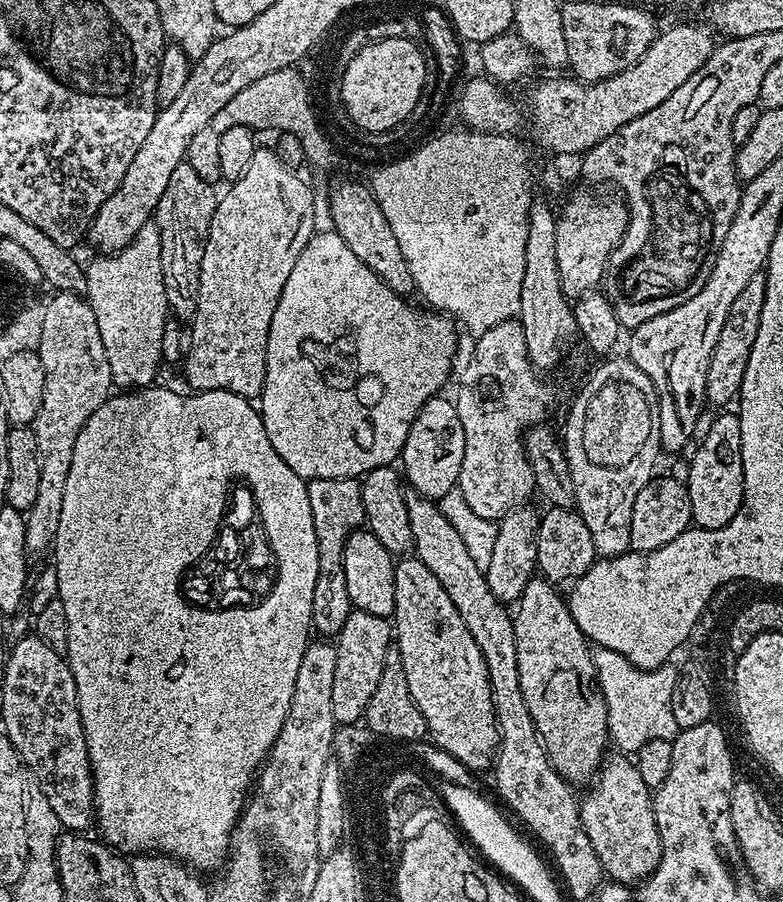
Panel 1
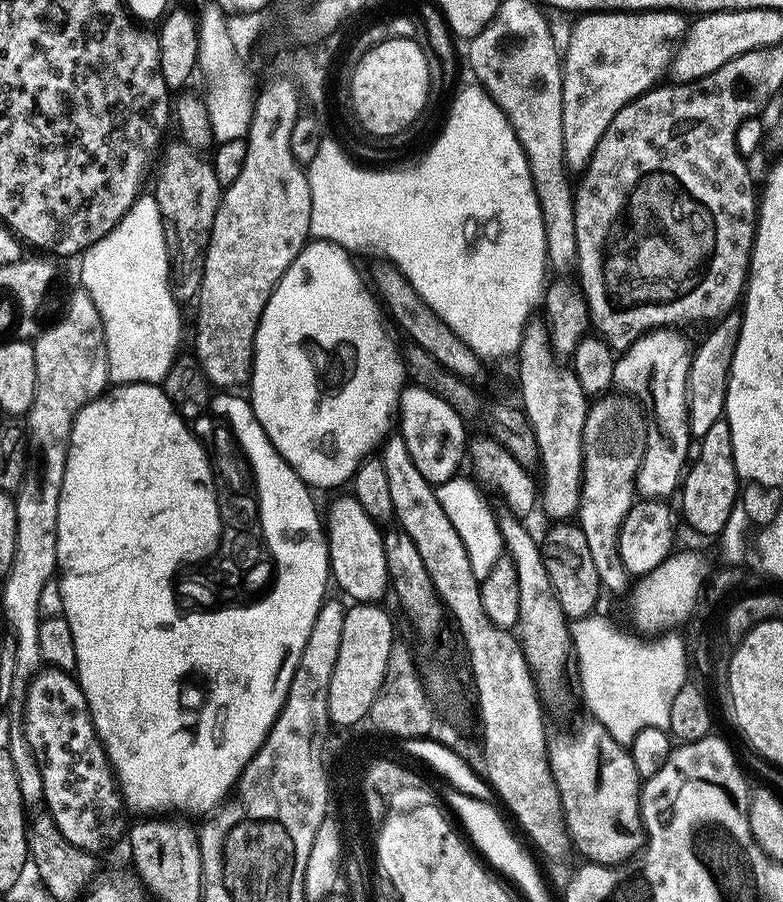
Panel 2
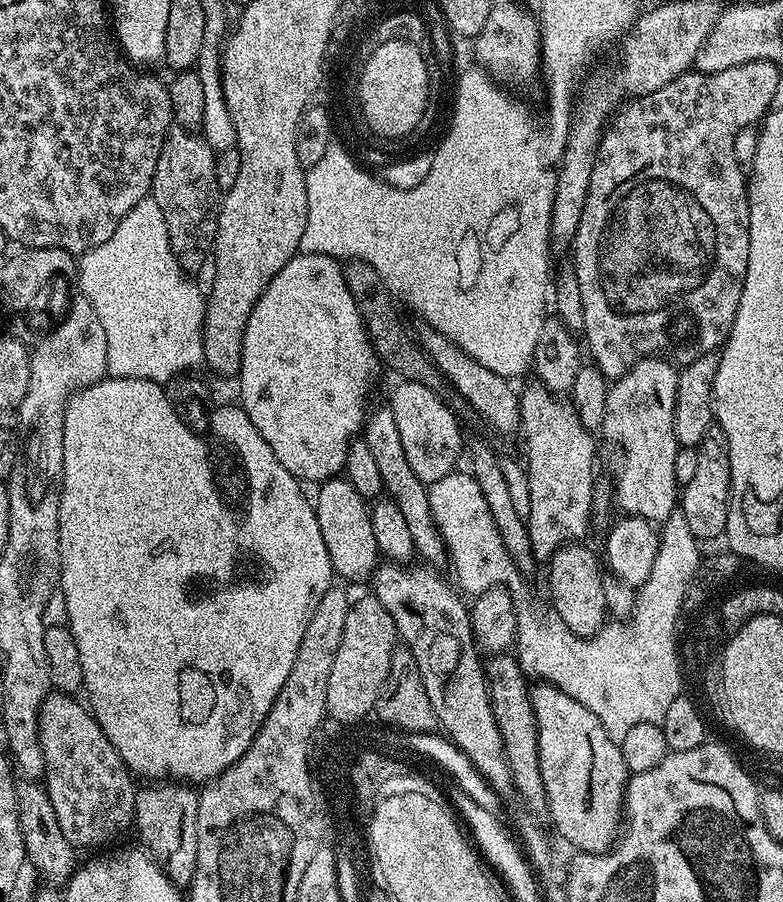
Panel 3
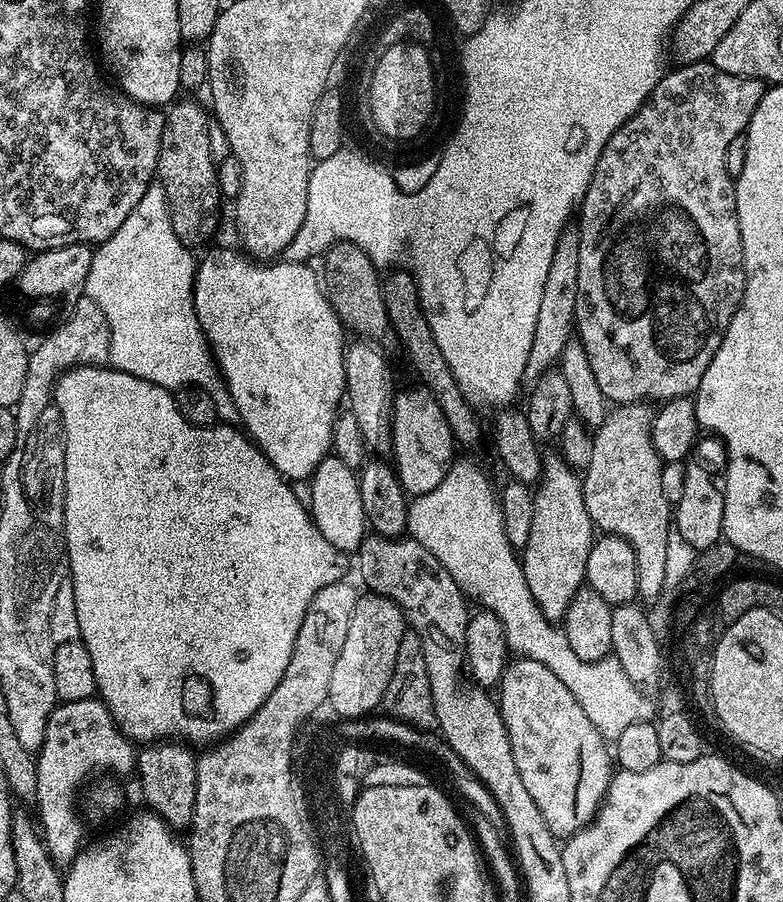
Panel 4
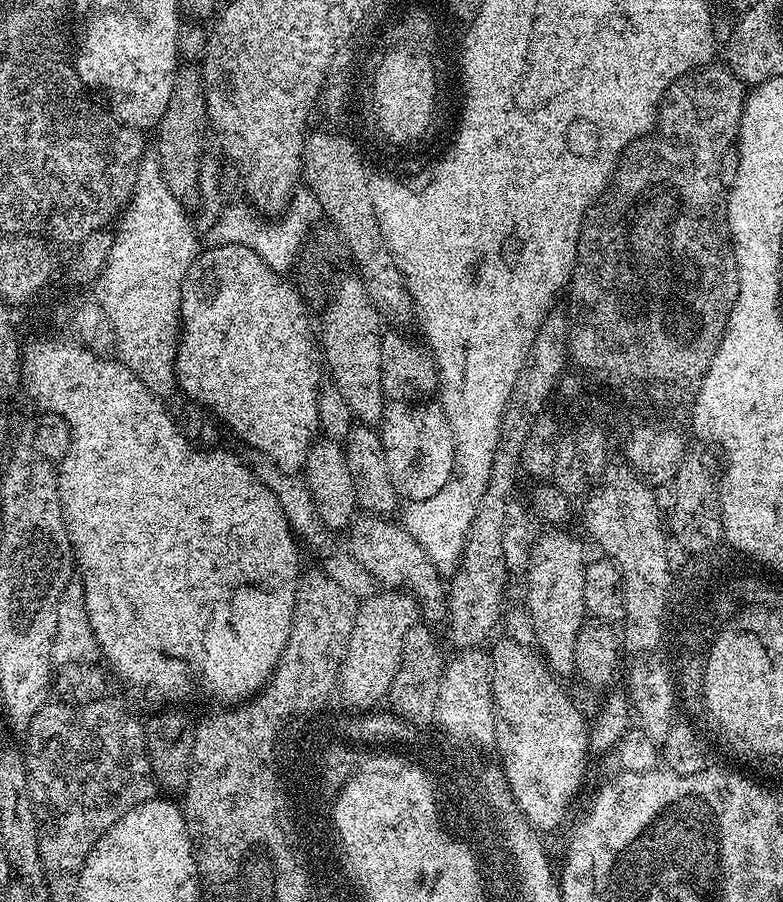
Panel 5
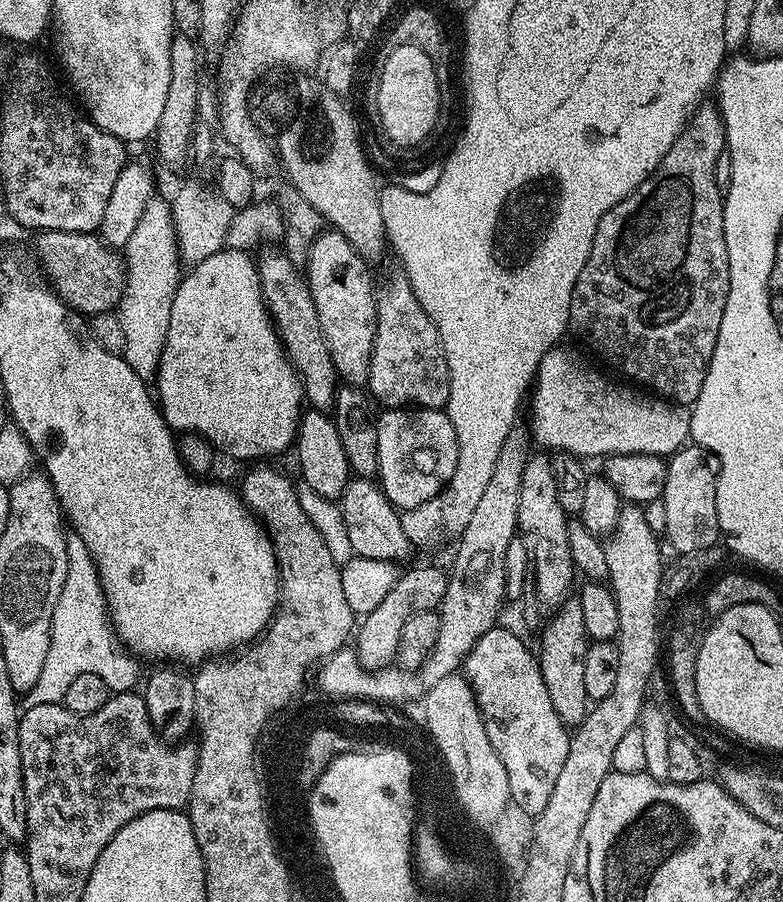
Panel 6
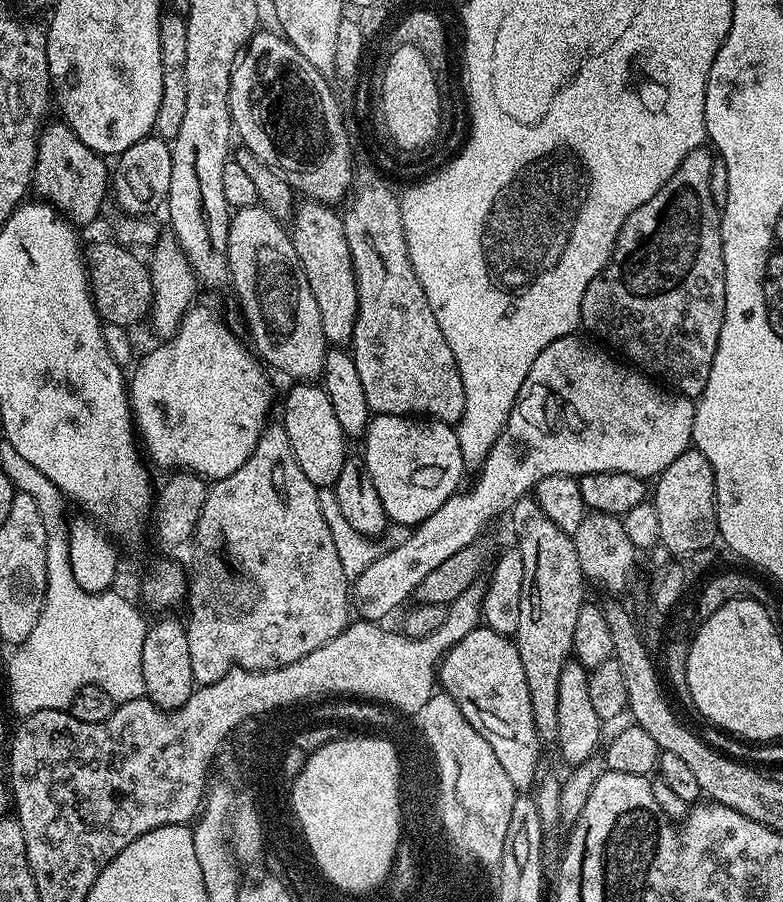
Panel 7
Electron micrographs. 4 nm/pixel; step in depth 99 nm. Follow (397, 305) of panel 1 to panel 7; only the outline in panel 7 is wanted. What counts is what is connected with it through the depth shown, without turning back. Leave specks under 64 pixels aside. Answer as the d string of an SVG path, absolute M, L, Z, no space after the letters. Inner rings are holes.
M199 304L185 313L175 336L157 343L157 348L150 349L144 360L135 361L127 381L128 405L132 407L139 443L153 465L156 463L167 470L192 472L215 482L234 474L234 470L238 470L238 466L254 454L254 446L270 420L268 411L272 408L272 384L268 381L265 365L255 351L245 341L244 345L220 321L214 309Z

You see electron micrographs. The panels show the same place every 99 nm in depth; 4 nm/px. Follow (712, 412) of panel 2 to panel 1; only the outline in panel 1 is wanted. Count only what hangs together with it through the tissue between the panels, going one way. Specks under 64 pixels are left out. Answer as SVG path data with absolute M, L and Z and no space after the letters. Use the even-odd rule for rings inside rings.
M764 272L754 274L750 283L744 287L734 298L730 306L730 314L726 314L726 322L722 325L722 334L718 334L718 346L714 346L714 354L710 354L710 366L706 370L706 392L705 397L709 405L713 404L716 410L737 399L742 386L742 374L746 370L746 362L750 362L750 350L754 350L754 338L758 338L758 322L762 320L762 305L766 302L766 278Z

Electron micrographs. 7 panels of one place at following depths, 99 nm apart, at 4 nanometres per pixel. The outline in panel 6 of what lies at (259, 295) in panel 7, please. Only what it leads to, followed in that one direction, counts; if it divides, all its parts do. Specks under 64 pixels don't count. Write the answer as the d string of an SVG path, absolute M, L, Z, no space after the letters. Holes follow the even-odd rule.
M280 250L259 258L258 271L260 295L264 297L264 305L272 317L276 337L280 339L293 370L300 377L305 401L316 410L331 409L332 403L336 401L338 377L330 350L326 350L326 338L322 338L322 326L318 326L318 310L314 310L314 298L308 289L307 279L301 269L295 268L290 258Z

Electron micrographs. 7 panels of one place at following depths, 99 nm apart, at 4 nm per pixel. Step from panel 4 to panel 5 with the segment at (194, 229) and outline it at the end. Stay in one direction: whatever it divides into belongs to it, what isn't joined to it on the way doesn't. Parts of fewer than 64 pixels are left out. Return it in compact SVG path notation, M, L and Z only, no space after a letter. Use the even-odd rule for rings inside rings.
M184 66L177 71L174 90L170 94L170 103L166 105L166 114L162 114L154 129L156 144L154 151L162 162L162 178L178 202L192 210L200 203L198 170L200 160L206 155L204 149L204 131L209 131L208 107L204 93L204 81L201 73L192 66Z

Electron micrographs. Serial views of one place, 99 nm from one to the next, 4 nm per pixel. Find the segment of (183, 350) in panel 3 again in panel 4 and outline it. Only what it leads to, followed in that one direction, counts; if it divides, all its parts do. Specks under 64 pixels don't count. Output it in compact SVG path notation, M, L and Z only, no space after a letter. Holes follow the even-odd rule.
M154 182L146 190L146 194L142 194L142 202L138 202L138 206L134 206L134 210L130 210L126 222L122 222L122 226L118 226L118 230L114 230L114 234L93 251L92 261L90 262L90 274L86 274L86 286L84 290L87 299L92 300L99 306L108 323L108 329L110 330L110 354L108 355L108 359L111 367L116 368L120 372L125 372L126 374L134 374L146 382L157 384L169 390L187 388L189 386L203 388L204 391L209 392L212 395L212 399L216 401L216 414L219 423L236 426L241 423L240 415L234 406L232 395L228 392L228 387L224 385L224 377L220 375L220 369L216 366L216 361L210 351L208 341L204 339L204 331L198 322L196 311L194 310L192 291L194 290L194 278L196 277L196 265L198 260L197 257L192 257L192 252L193 249L189 247L189 245L182 243L178 238L178 234L174 234L174 226L170 222L170 210L166 202L166 194L162 190L162 186L158 182Z

